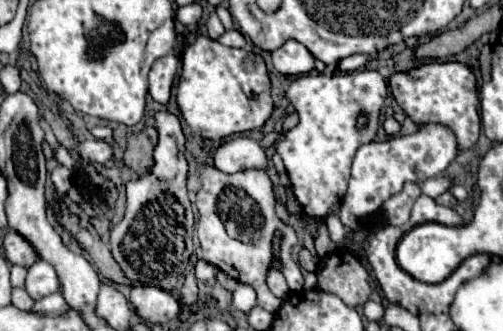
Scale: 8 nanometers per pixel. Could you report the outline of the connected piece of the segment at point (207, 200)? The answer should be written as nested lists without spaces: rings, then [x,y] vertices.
[[[207,166],[203,170],[203,186],[195,204],[199,210],[197,236],[203,250],[203,260],[217,266],[233,280],[253,286],[259,296],[259,306],[275,314],[283,300],[273,296],[265,280],[273,262],[273,236],[283,228],[283,222],[275,212],[275,194],[267,172],[245,170],[237,174],[223,174]]]

